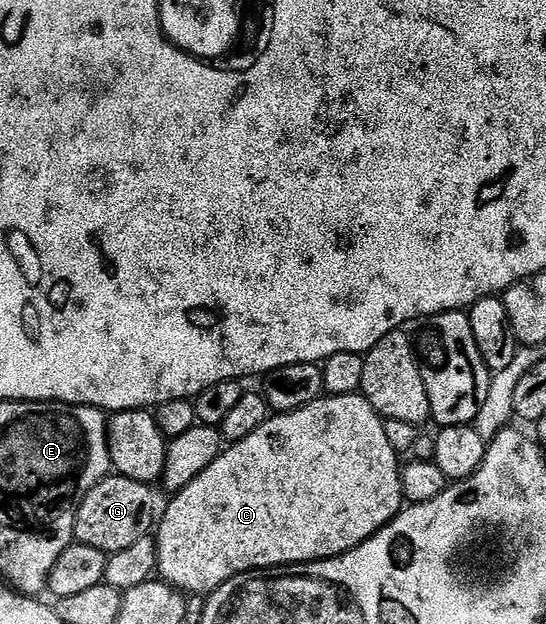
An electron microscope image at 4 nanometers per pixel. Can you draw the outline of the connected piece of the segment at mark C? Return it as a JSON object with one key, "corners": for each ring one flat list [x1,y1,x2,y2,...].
{"corners":[[360,393,338,395,337,397,325,395,298,411,276,413,269,417,266,423,262,423,262,427,258,427,258,431,254,431,254,435,246,435,246,439,231,442,218,455,218,459,214,459,214,463,210,463,210,467,206,467,206,471,202,471,202,475,198,475,198,479,191,481,185,489,179,490,173,496,176,498,169,503,165,513,163,510,158,521,158,528,154,533,158,551,156,568,159,576,173,588,181,590,185,594,210,595,230,579,243,573,250,573,254,569,275,569,309,561,324,561,327,557,340,557,361,545,366,539,370,539,382,527,389,525,406,505,400,478,402,457,401,454,394,451,394,447,390,447,390,439,386,437,384,422,384,418,374,411,372,404]]}

